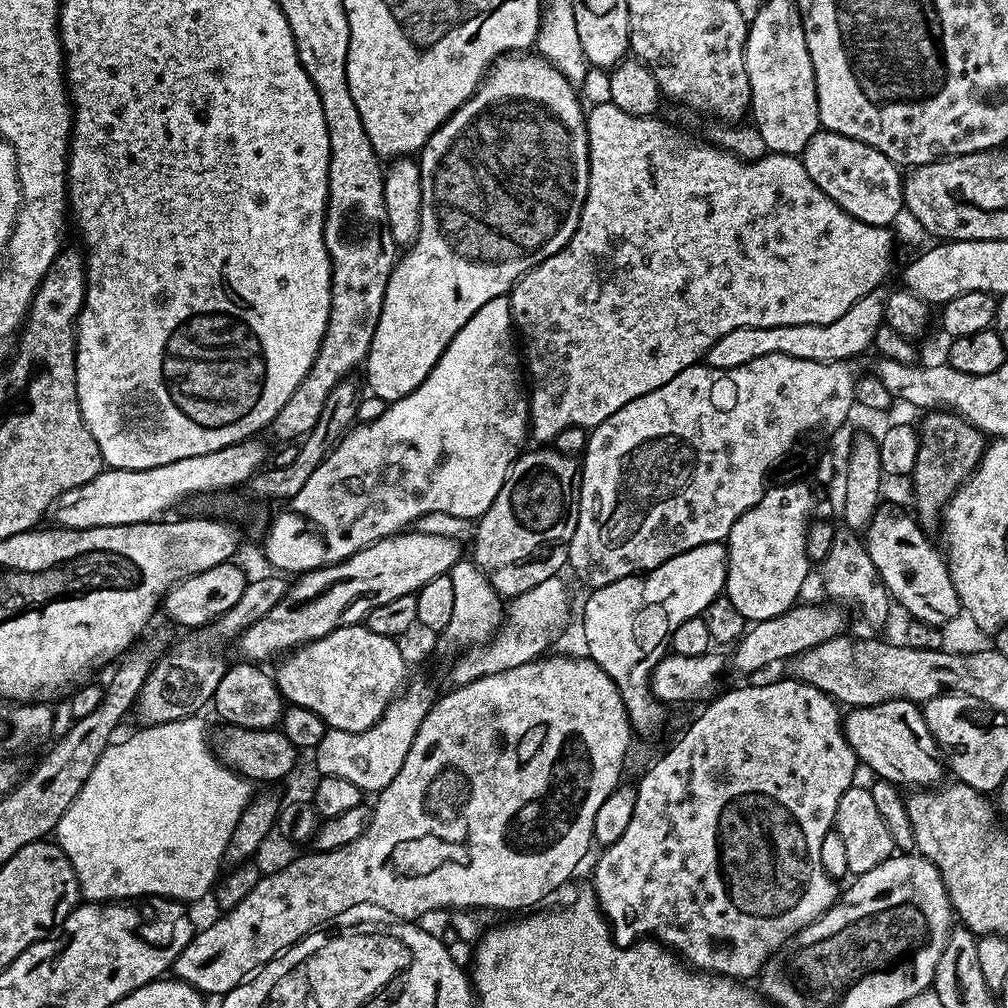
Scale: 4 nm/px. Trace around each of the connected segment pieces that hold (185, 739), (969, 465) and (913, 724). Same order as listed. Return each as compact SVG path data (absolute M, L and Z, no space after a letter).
M203 715L187 716L174 722L162 722L141 727L141 732L128 736L125 740L117 739L109 744L108 749L98 758L94 770L90 770L90 778L78 790L78 798L70 802L66 814L58 822L54 833L55 843L70 858L74 866L74 874L80 883L83 899L88 902L128 902L133 898L147 898L149 896L166 896L169 900L189 902L200 900L204 895L213 891L222 868L226 842L230 842L230 834L234 834L234 826L238 826L238 818L242 818L242 810L252 801L254 788L243 776L239 776L233 768L227 768L216 757L213 745L210 743L210 728L204 725Z
M932 410L918 424L920 445L918 462L910 477L912 492L916 495L915 515L921 525L929 526L941 519L948 500L960 489L961 484L976 471L984 456L986 437L969 420L947 410Z
M891 700L865 708L853 708L843 717L842 723L844 736L850 742L857 761L876 772L872 774L879 779L897 786L916 784L912 786L920 790L939 785L945 779L944 757L926 726L923 711L913 701Z

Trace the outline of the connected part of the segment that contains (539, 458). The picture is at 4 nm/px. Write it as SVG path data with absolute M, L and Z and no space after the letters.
M536 446L536 449L533 452L525 451L523 454L517 456L516 461L512 463L510 466L510 470L506 474L506 482L502 482L502 490L498 490L498 498L494 498L494 502L490 502L490 510L486 510L483 514L479 516L479 518L475 521L474 524L474 537L476 536L476 541L472 544L472 553L470 553L471 559L474 561L477 568L480 569L480 572L488 581L490 582L490 586L494 586L494 590L498 593L502 598L511 598L513 596L517 596L518 594L522 594L526 590L530 590L534 586L538 586L538 582L546 582L546 578L550 578L551 576L557 575L561 570L560 567L565 567L568 564L568 546L567 544L571 542L572 535L574 534L574 530L578 526L578 514L580 513L580 501L578 499L578 464L573 457L567 456L566 454L562 454L561 452L557 452L555 448L551 446Z

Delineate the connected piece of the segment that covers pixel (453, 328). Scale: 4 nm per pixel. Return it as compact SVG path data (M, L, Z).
M505 54L487 69L484 78L476 87L476 92L461 108L445 122L441 128L425 142L418 153L420 165L420 181L422 182L422 218L418 226L415 240L407 245L408 252L397 259L386 286L386 294L382 302L382 314L378 318L378 326L374 330L374 342L368 351L366 369L368 368L368 388L383 402L391 402L406 398L422 381L428 377L430 370L438 362L438 358L446 350L446 346L470 322L474 313L486 306L494 298L512 291L512 285L530 271L565 248L574 234L580 221L582 206L588 193L588 122L585 105L580 105L576 97L577 89L566 79L552 63L539 54Z

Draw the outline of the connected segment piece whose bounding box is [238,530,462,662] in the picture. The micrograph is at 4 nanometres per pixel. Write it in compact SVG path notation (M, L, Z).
M405 530L374 542L337 564L297 575L274 610L258 618L238 637L244 655L241 657L248 662L275 661L302 644L330 634L330 630L361 623L374 606L413 595L430 578L451 573L462 556L460 545L459 539Z

